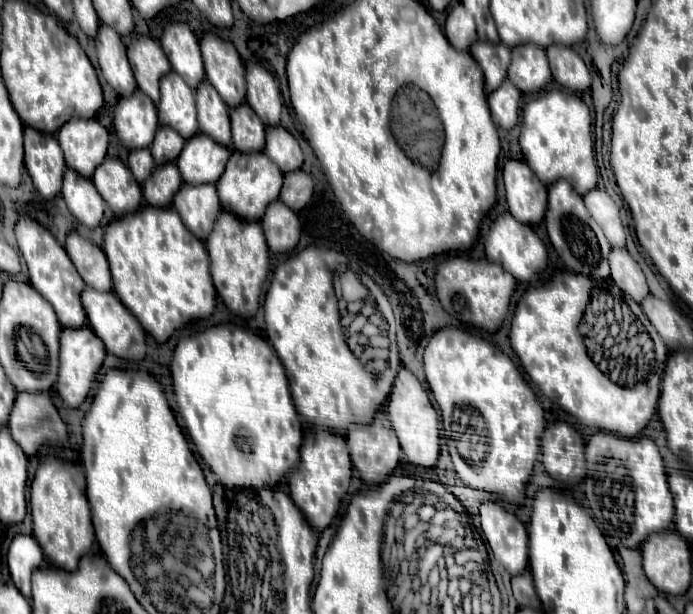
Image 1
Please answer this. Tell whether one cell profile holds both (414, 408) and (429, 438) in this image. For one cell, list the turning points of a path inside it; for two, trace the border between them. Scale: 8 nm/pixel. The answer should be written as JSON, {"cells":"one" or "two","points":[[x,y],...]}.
{"cells":"one","points":[[421,425]]}

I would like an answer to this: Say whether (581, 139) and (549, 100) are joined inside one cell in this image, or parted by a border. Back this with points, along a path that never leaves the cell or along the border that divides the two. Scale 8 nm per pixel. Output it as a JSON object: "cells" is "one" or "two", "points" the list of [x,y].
{"cells":"one","points":[[584,129]]}

